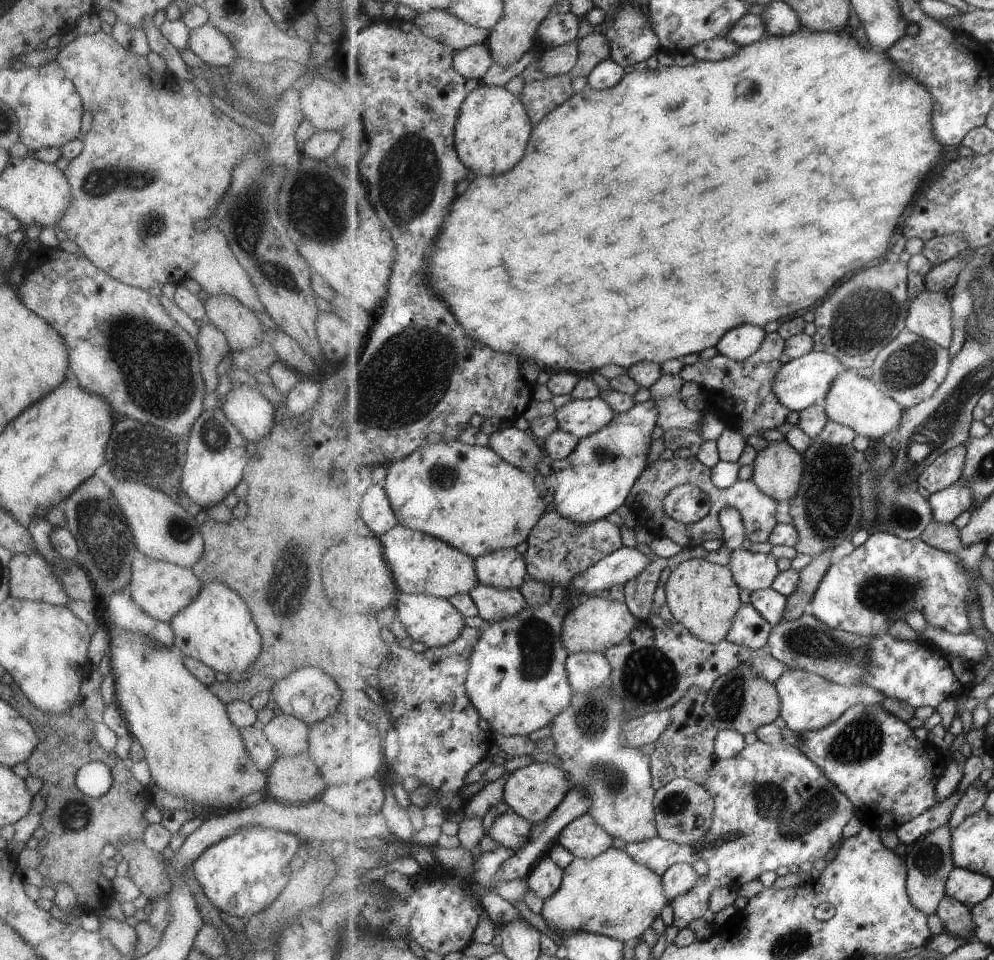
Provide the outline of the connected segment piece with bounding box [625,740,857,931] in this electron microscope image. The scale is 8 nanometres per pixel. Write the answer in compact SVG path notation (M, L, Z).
M755 741L747 745L739 754L730 759L719 759L714 764L710 778L703 786L716 800L714 821L705 837L694 845L682 845L663 837L635 841L626 845L626 851L637 862L651 870L663 874L677 863L693 863L702 860L709 866L706 874L701 875L697 884L686 893L670 902L673 910L673 926L679 931L686 929L697 919L703 918L709 910L710 898L714 890L729 886L739 890L745 882L758 880L767 870L777 870L781 866L793 866L808 860L812 862L823 858L831 847L839 842L843 828L857 815L854 802L815 764L797 745L788 743L770 745Z

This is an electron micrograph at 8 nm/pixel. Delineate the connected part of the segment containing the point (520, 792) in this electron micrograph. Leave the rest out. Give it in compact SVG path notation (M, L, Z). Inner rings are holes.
M531 763L513 771L504 788L504 800L511 811L526 818L533 825L546 821L562 804L572 784L564 770L551 763Z

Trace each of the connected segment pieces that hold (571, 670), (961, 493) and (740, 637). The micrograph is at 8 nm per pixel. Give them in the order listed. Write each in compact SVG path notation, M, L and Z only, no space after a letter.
M575 653L566 665L575 693L593 693L609 687L612 666L605 653Z
M960 480L945 490L931 494L928 501L933 509L934 520L944 525L950 525L965 510L971 512L976 506L971 487Z
M749 602L741 605L726 639L756 651L768 648L772 629L773 625Z

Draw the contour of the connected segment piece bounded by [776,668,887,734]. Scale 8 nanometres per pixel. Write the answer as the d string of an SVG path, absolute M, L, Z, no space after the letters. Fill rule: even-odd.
M801 669L787 670L776 682L776 686L782 698L781 721L798 734L814 731L835 722L846 710L856 704L863 703L871 706L879 703L881 705L887 698L886 694L873 687L840 685L828 681L817 673Z

